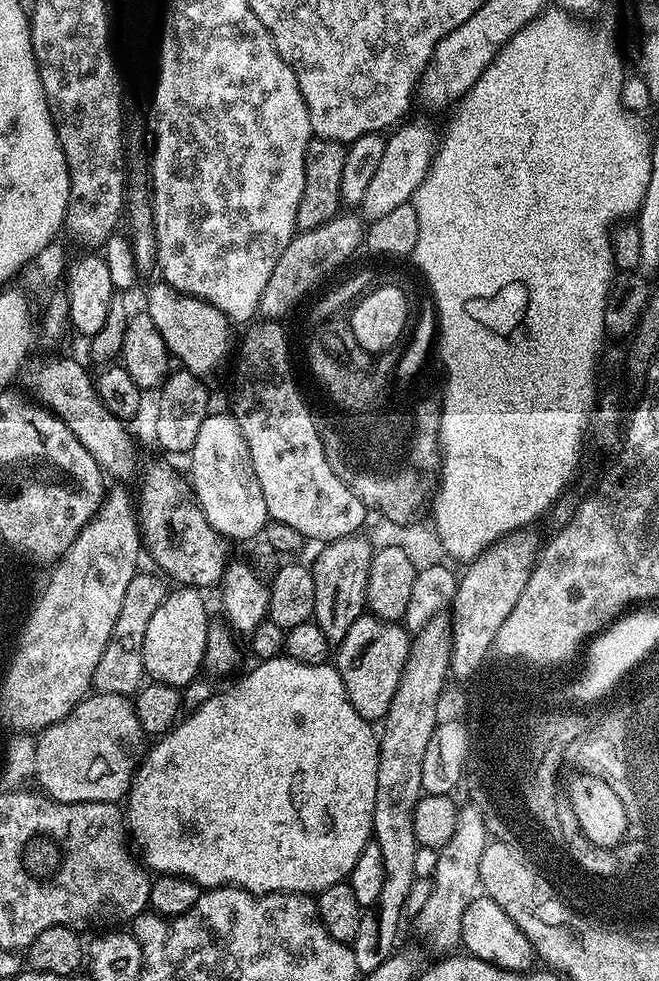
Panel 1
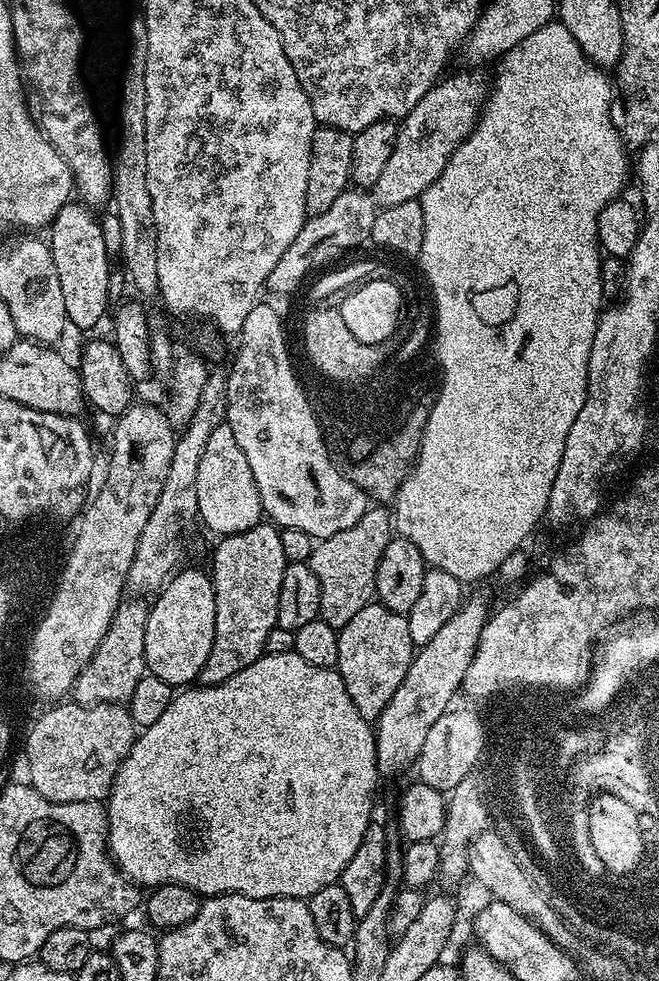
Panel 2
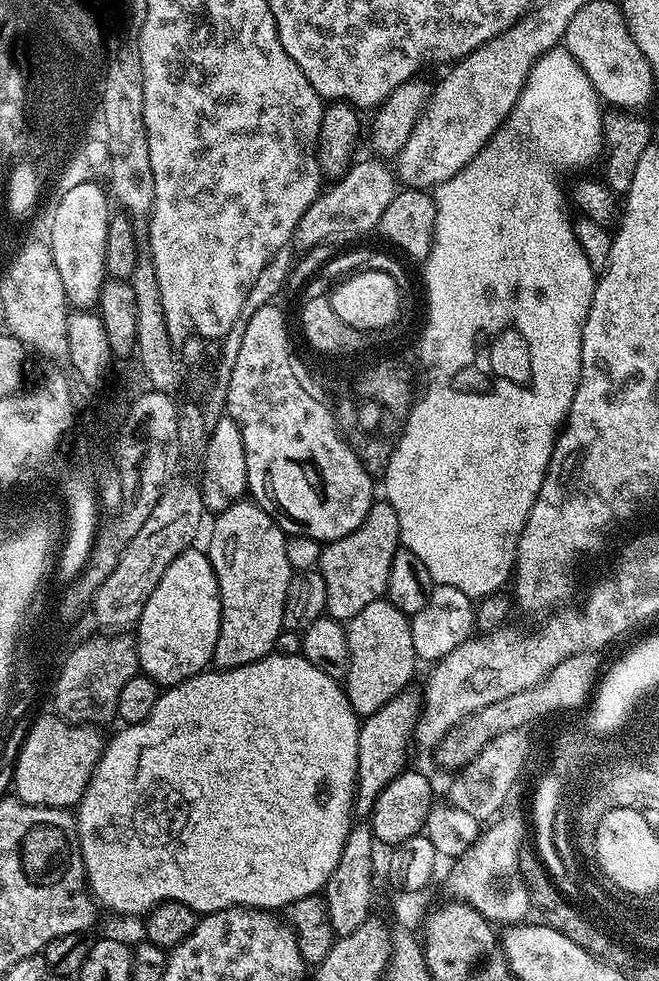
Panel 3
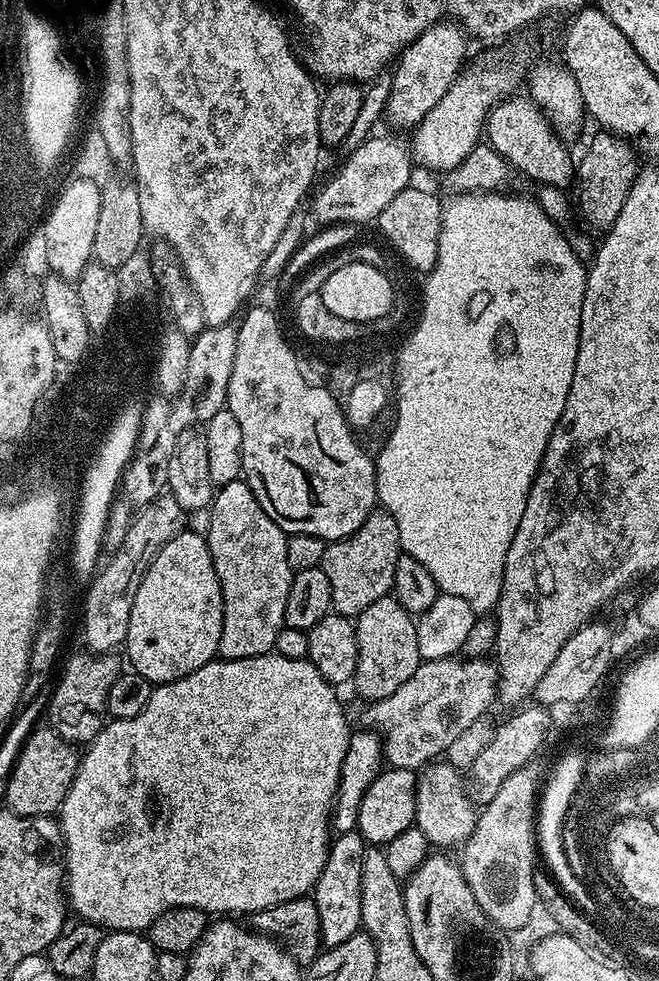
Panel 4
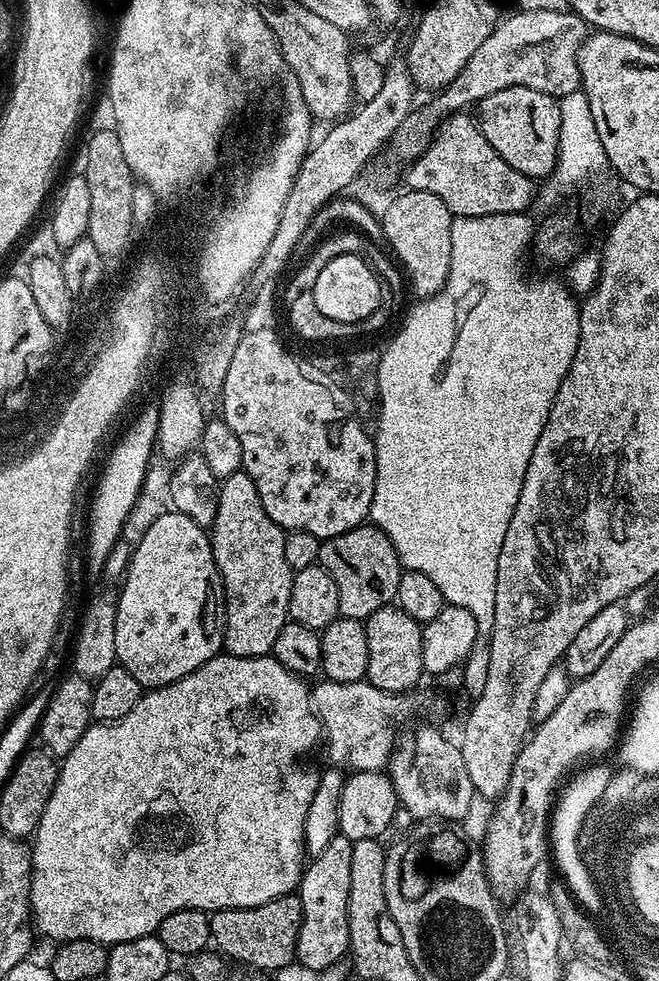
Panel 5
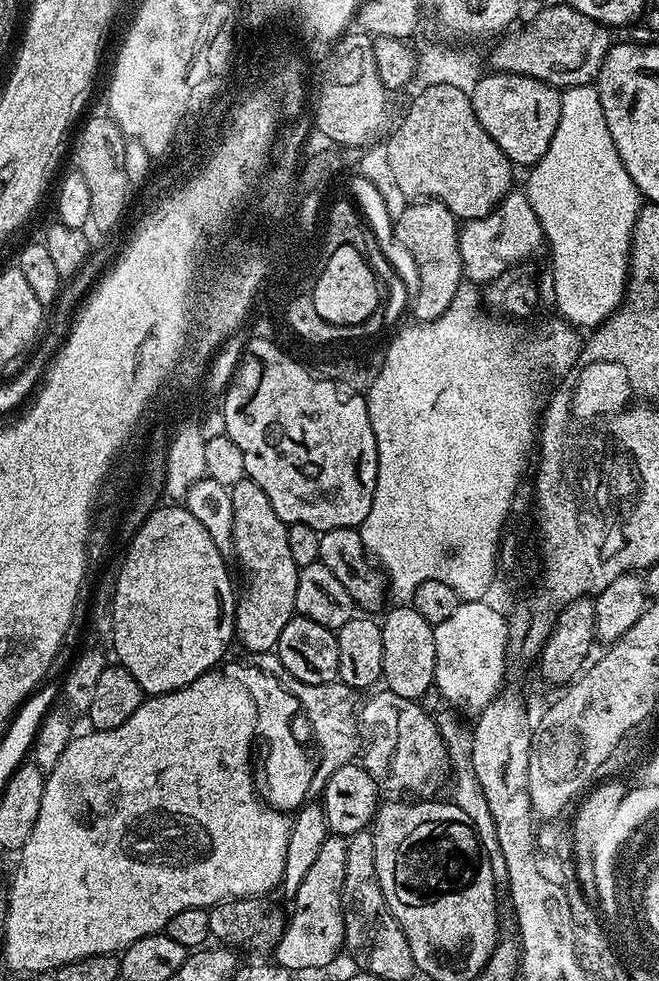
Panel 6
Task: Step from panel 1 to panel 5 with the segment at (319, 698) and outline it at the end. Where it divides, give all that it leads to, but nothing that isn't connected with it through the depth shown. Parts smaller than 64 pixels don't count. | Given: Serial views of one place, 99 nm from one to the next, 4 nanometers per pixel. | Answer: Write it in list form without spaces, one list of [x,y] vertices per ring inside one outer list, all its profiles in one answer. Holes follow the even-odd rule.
[[[227,654],[215,656],[214,658],[210,658],[210,662],[198,666],[198,670],[188,672],[186,678],[182,678],[178,682],[167,684],[161,688],[145,691],[140,697],[138,706],[134,706],[134,710],[130,710],[130,714],[126,714],[126,718],[122,718],[114,724],[101,724],[99,722],[89,724],[88,729],[82,734],[82,738],[78,738],[74,750],[70,750],[70,754],[63,757],[62,763],[59,765],[56,774],[56,785],[46,802],[46,810],[42,814],[40,825],[36,828],[34,839],[30,844],[32,849],[32,885],[30,886],[30,902],[32,903],[32,907],[30,912],[34,917],[35,931],[39,935],[41,932],[42,935],[49,936],[50,939],[56,940],[55,942],[93,940],[99,944],[111,946],[121,944],[122,942],[130,942],[134,938],[153,935],[157,926],[162,922],[162,918],[166,918],[166,914],[174,914],[174,910],[200,908],[204,912],[211,914],[223,908],[262,906],[262,902],[270,902],[274,898],[293,895],[299,889],[300,878],[304,875],[306,867],[306,853],[304,851],[306,812],[310,810],[310,802],[314,798],[314,790],[320,781],[319,775],[315,771],[312,773],[308,768],[299,768],[296,765],[296,759],[299,756],[306,755],[319,742],[320,736],[322,740],[320,717],[316,715],[312,706],[312,693],[309,681],[303,676],[295,676],[286,666],[276,660],[272,654],[266,656],[230,656]]]

